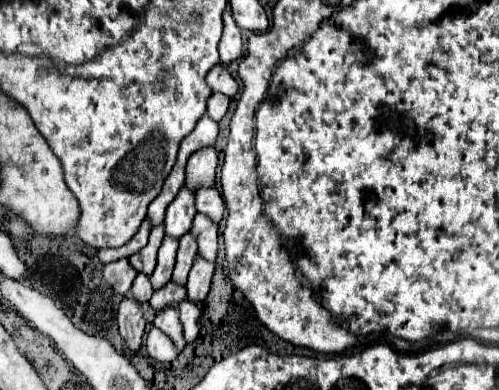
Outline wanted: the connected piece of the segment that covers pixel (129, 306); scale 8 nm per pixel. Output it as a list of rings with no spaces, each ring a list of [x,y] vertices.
[[[124,297],[118,309],[118,325],[120,325],[120,337],[124,339],[126,347],[136,353],[142,345],[144,335],[144,317],[140,311],[140,303],[134,303],[132,297]]]

